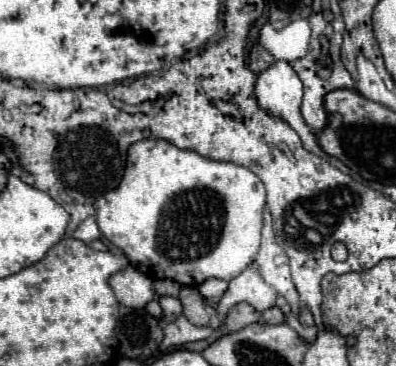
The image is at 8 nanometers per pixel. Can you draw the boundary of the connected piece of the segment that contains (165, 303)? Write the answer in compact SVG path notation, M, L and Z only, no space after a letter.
M162 296L160 298L160 306L164 310L164 320L170 322L170 318L176 318L180 314L180 300L178 298L170 298L170 296Z

